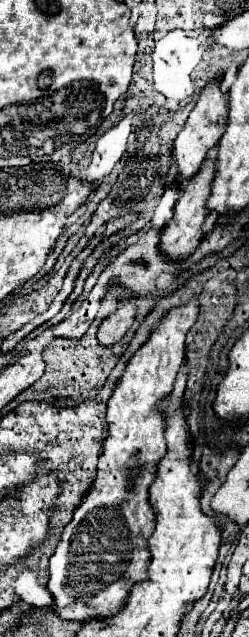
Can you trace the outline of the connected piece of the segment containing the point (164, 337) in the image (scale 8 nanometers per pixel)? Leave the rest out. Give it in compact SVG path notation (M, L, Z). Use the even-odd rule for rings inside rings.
M191 299L189 303L169 309L163 313L159 325L151 331L149 339L131 355L121 379L115 385L115 391L107 403L107 423L109 435L103 443L103 451L97 463L97 477L87 491L81 505L75 509L73 519L63 531L63 537L49 559L49 583L47 589L53 595L53 609L63 619L87 621L91 617L107 617L123 607L127 599L127 587L137 581L147 579L147 537L155 529L155 515L147 501L147 489L155 475L155 465L165 453L165 435L163 435L163 417L157 411L157 401L167 397L173 391L177 371L185 357L185 335L193 327L199 313L199 301ZM127 469L139 469L139 479L133 481L133 489L127 489Z

